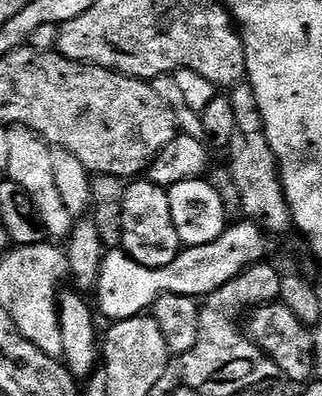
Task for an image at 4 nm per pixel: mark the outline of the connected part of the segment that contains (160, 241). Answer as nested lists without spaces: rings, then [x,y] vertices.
[[[132,180],[124,187],[124,199],[118,211],[120,217],[120,242],[124,253],[129,254],[138,264],[146,268],[166,268],[179,256],[182,243],[178,236],[178,228],[174,228],[174,216],[170,216],[170,200],[165,187],[147,180]]]

